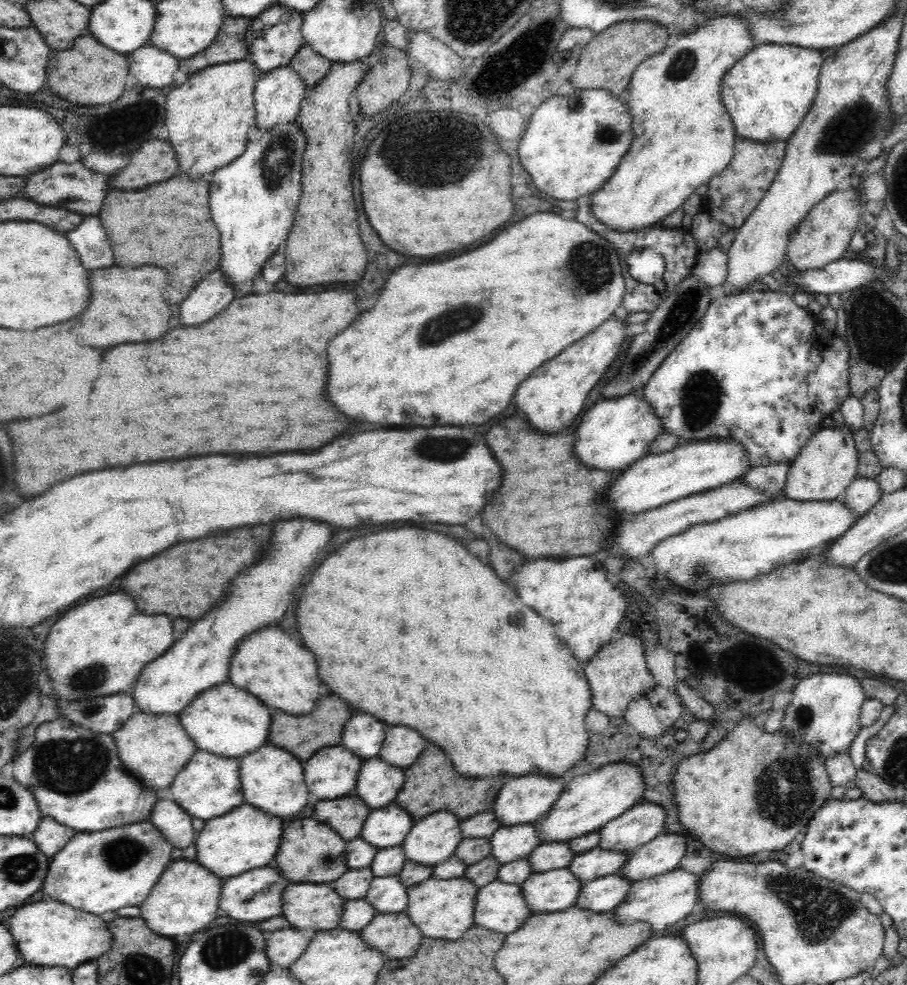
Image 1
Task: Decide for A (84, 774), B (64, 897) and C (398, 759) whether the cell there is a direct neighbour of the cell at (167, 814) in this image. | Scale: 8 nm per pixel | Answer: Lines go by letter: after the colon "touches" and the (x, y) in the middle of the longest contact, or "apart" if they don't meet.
A: touches (152, 809)
B: touches (161, 833)
C: apart

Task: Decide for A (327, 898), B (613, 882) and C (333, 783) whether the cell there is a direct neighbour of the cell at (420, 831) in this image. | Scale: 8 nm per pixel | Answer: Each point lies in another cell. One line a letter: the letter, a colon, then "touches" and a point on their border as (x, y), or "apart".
A: apart
B: apart
C: apart

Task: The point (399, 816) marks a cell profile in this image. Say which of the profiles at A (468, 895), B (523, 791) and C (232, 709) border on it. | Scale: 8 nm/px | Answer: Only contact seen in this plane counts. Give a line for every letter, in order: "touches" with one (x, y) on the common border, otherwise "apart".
A: apart
B: apart
C: apart

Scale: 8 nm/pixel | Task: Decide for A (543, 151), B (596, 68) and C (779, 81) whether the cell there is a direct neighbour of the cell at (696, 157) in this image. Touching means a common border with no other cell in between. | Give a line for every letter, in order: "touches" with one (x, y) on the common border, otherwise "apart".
A: touches (625, 154)
B: touches (644, 61)
C: touches (721, 94)

